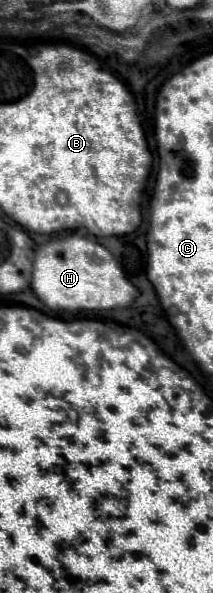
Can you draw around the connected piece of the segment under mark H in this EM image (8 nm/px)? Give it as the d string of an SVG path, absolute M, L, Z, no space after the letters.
M67 235L37 247L31 289L49 309L61 311L107 311L127 307L137 297L137 289L133 289L115 257L103 245L79 235Z

